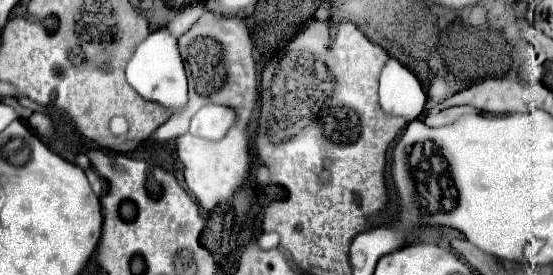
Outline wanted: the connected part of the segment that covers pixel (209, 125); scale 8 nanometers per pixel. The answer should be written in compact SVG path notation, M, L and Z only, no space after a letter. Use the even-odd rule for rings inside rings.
M206 104L196 112L190 124L190 134L200 136L204 140L218 142L226 132L236 124L236 112L228 106Z

